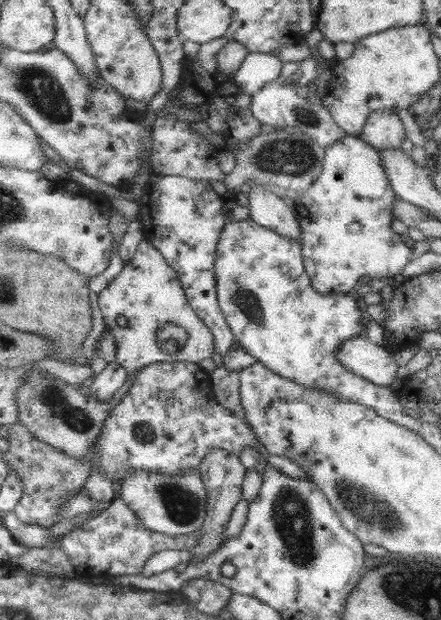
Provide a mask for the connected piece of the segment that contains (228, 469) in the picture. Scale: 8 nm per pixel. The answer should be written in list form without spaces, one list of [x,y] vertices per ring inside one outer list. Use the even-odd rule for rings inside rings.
[[[214,448],[198,468],[198,472],[205,483],[209,493],[208,511],[204,525],[201,528],[200,543],[192,548],[192,560],[204,559],[212,552],[219,550],[225,542],[224,532],[226,531],[229,519],[235,507],[243,499],[243,485],[246,479],[248,468],[239,460],[239,455],[233,454],[224,448]]]

